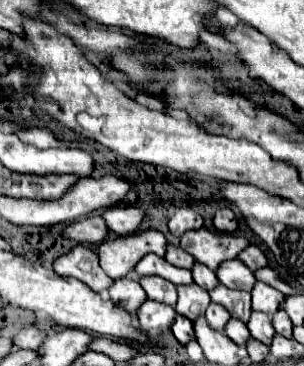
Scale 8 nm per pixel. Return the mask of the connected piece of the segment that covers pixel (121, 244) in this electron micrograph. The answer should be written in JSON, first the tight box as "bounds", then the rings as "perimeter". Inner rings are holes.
{"bounds":[98,229,166,279],"perimeter":[[[156,229],[106,239],[98,247],[100,265],[112,279],[126,277],[136,267],[136,263],[148,253],[156,253],[160,257],[164,257],[166,253],[166,237]]]}

